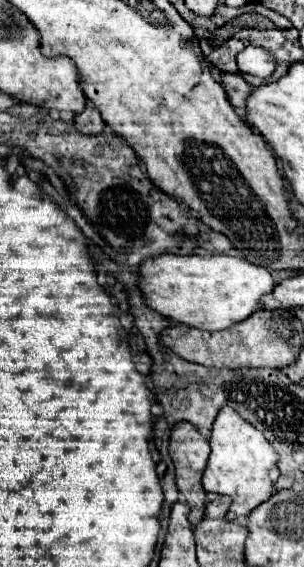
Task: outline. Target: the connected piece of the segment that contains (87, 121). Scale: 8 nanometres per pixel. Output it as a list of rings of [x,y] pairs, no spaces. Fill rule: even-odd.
[[[88,100],[84,110],[74,116],[74,124],[82,134],[100,134],[104,130],[104,120],[100,118],[98,108]]]

